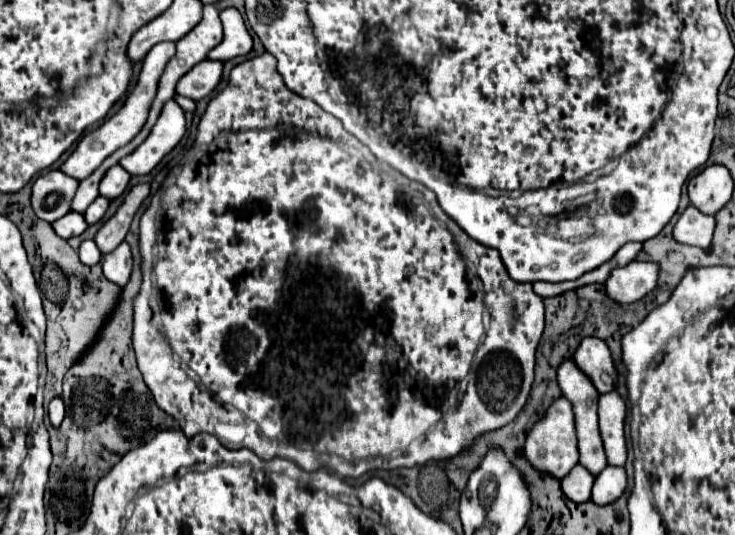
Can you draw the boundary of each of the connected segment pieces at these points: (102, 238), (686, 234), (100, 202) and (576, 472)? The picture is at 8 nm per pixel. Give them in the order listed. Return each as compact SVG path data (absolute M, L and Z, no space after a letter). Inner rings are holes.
M140 183L130 189L116 215L110 217L94 237L94 243L102 253L112 253L124 241L134 215L138 213L148 195L150 195L150 183Z
M688 207L678 223L674 225L674 239L686 245L696 245L702 249L708 249L712 243L712 235L716 229L714 215L706 215L696 207Z
M98 197L98 199L84 211L84 217L86 217L88 225L98 223L98 221L106 215L108 207L110 207L110 199L106 199L106 197Z
M576 465L576 469L572 469L572 473L568 473L568 477L564 477L562 489L564 495L568 495L568 499L576 501L576 503L584 503L592 499L592 485L594 485L596 477L592 473L588 473L588 469L584 469L582 465Z

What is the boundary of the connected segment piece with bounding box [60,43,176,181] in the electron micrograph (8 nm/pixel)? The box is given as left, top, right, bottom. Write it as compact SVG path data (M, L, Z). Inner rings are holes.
M158 43L158 45L154 45L154 47L148 51L148 55L144 57L142 71L140 71L140 75L138 75L138 83L136 83L136 87L130 91L128 99L124 101L124 107L122 107L116 115L112 115L108 121L104 121L98 129L94 129L92 133L86 133L86 135L80 139L80 143L78 143L76 149L74 149L74 153L72 153L72 155L62 163L62 167L60 167L60 169L64 169L64 173L68 173L70 177L76 177L76 179L80 179L80 181L86 179L88 175L94 173L94 169L96 169L106 157L110 157L116 149L124 147L128 141L132 141L132 139L140 133L140 129L144 127L144 123L146 123L146 119L148 119L150 105L152 105L154 97L156 97L158 81L160 81L164 69L166 69L168 61L172 59L172 55L176 55L176 45L174 45L174 43Z

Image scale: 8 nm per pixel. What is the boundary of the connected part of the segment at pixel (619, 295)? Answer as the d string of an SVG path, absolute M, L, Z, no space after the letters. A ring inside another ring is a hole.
M630 261L610 273L606 281L608 295L618 303L634 303L658 287L660 265L652 261Z

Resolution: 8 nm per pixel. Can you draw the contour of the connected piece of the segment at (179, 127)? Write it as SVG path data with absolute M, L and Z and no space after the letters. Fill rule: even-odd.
M168 101L144 145L140 145L140 149L124 157L120 165L130 175L146 175L162 161L164 155L168 155L182 141L184 135L186 135L184 109L176 101Z

